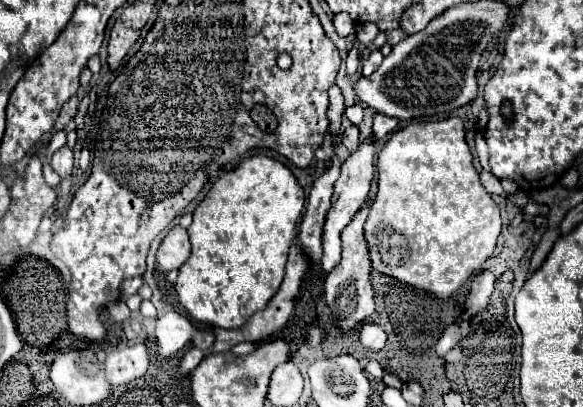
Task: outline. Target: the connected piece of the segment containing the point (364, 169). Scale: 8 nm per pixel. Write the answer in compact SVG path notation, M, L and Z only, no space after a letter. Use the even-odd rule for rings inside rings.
M370 140L370 142L362 144L354 154L348 156L348 160L342 164L340 178L334 182L332 208L326 214L324 232L322 232L322 260L320 260L322 270L332 270L340 262L340 252L342 252L340 232L354 218L354 214L362 208L362 204L366 202L370 182L372 182L372 174L374 174L374 146L372 146L372 140Z

